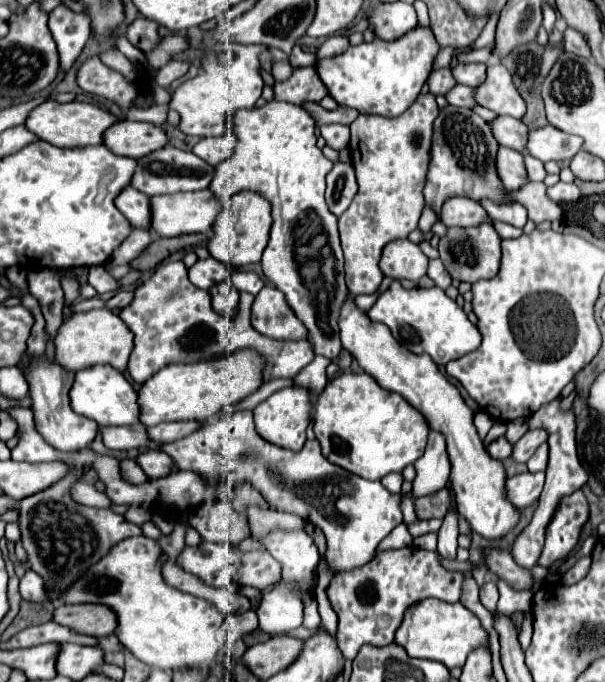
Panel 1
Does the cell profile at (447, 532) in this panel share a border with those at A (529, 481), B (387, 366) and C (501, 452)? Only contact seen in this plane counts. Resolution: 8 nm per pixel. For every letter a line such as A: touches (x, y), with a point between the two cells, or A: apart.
A: apart
B: touches (456, 507)
C: apart

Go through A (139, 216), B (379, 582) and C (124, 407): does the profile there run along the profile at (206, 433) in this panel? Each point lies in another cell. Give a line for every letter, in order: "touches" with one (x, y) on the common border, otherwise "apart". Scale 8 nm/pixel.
A: apart
B: touches (355, 567)
C: apart

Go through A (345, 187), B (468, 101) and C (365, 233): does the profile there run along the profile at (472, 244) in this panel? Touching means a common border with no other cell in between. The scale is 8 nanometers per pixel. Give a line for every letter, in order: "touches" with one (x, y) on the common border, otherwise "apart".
A: apart
B: apart
C: apart

